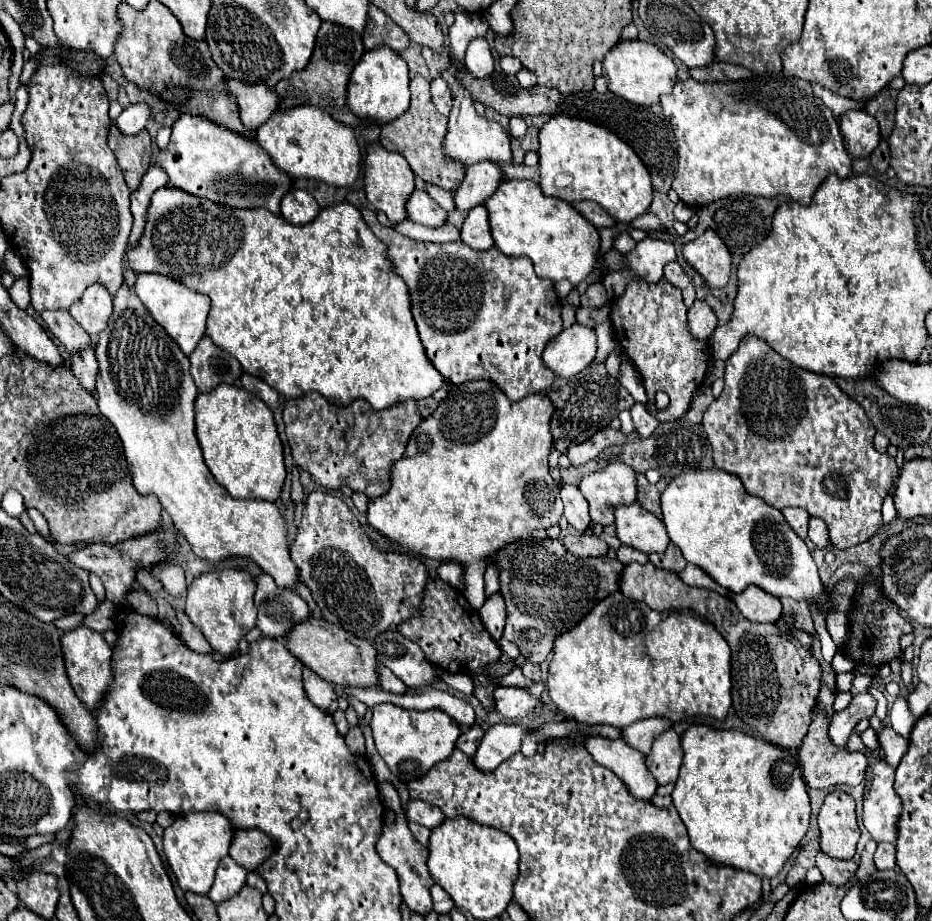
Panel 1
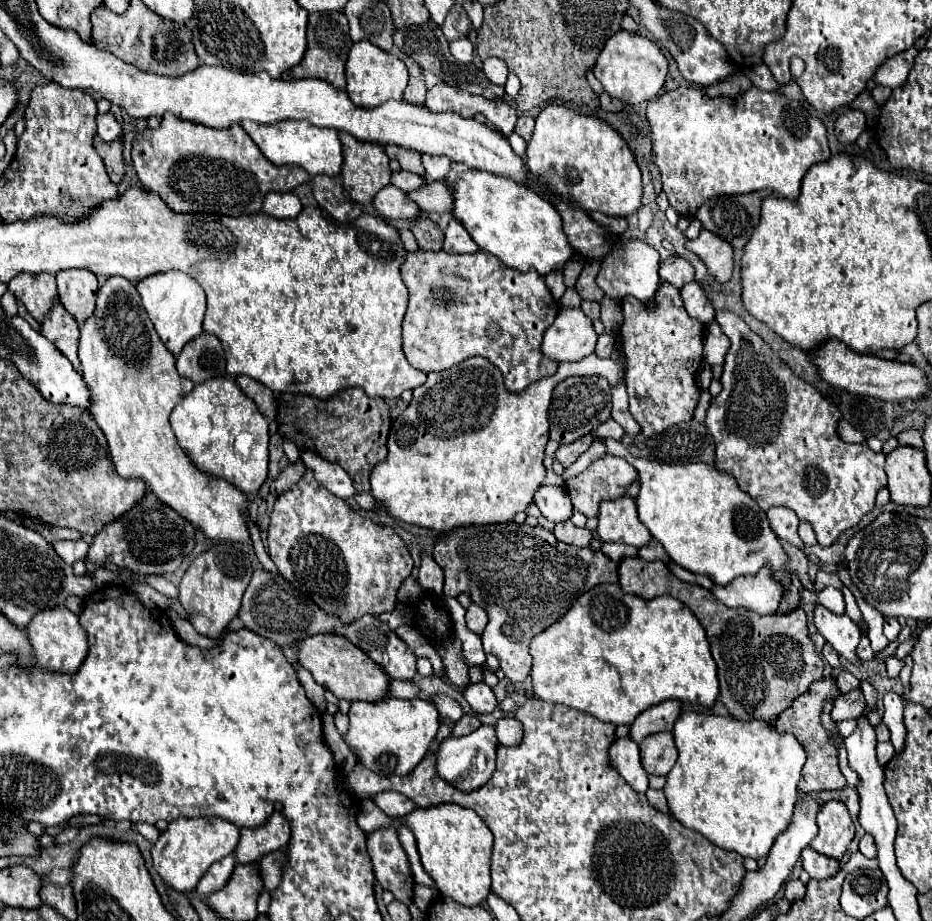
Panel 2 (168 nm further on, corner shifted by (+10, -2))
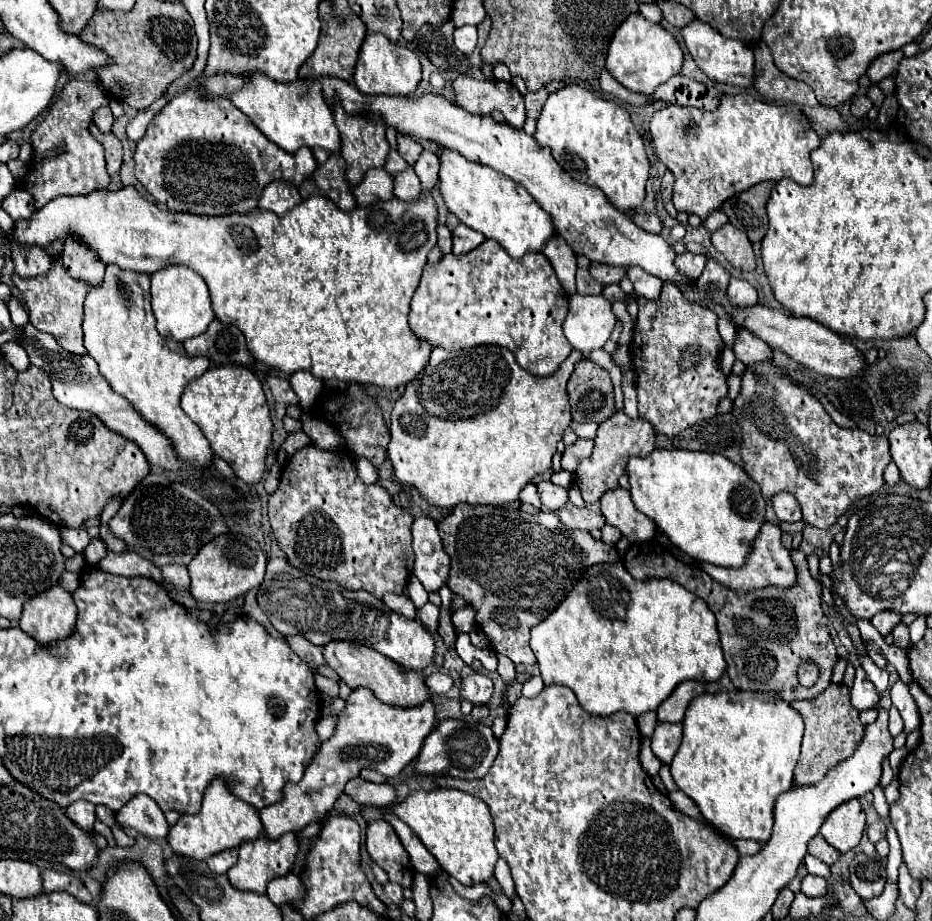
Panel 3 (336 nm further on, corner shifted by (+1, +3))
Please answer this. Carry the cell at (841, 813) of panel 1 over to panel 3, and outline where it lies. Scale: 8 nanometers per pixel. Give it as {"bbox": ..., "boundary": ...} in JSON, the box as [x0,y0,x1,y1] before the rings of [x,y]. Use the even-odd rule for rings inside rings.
{"bbox":[820,799,866,853],"boundary":[[[854,799],[846,801],[846,805],[838,805],[838,809],[834,809],[822,823],[820,833],[834,849],[846,853],[860,843],[864,827],[866,817],[862,805],[858,799]]]}

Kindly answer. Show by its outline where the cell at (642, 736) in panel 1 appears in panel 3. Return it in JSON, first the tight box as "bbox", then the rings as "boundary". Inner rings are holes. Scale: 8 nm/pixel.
{"bbox":[656,681,704,723],"boundary":[[[684,681],[674,693],[656,709],[660,723],[682,723],[688,703],[704,693],[704,685],[698,681]]]}

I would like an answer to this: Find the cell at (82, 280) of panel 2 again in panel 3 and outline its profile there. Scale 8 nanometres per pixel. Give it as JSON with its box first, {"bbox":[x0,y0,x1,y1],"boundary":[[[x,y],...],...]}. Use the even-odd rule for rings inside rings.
{"bbox":[60,239,104,287],"boundary":[[[66,239],[60,261],[66,273],[70,273],[70,277],[86,283],[88,287],[102,285],[104,263],[86,245],[78,243],[76,239]]]}

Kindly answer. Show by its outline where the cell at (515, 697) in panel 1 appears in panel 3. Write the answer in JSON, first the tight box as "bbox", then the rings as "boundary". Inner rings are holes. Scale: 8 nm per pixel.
{"bbox":[462,673,494,705],"boundary":[[[472,673],[470,677],[462,679],[462,697],[472,701],[474,705],[486,705],[492,699],[494,685],[482,673]]]}

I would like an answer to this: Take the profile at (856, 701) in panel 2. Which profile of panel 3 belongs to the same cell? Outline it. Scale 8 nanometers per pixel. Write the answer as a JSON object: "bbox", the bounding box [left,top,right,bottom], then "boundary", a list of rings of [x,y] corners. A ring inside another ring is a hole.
{"bbox":[850,669,878,711],"boundary":[[[862,669],[856,671],[856,679],[850,689],[850,701],[852,701],[854,709],[858,709],[858,711],[878,705],[878,693],[876,693],[874,685],[866,679],[866,673]]]}

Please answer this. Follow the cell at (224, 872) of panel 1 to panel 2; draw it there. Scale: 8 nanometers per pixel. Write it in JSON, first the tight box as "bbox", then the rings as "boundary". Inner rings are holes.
{"bbox":[195,854,237,896],"boundary":[[[229,854],[227,858],[215,862],[215,864],[209,866],[209,870],[201,876],[201,880],[199,880],[199,884],[197,884],[195,890],[197,890],[201,896],[207,896],[207,894],[219,890],[219,888],[225,886],[225,882],[229,880],[229,876],[231,876],[235,864],[237,864],[237,862],[235,862],[235,856],[233,856],[233,854]]]}

